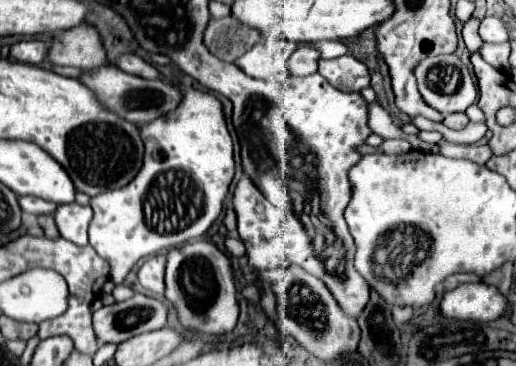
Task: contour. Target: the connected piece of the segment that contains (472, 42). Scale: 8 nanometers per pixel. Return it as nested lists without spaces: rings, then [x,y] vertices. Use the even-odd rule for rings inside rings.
[[[470,19],[464,25],[464,29],[462,29],[462,37],[464,37],[464,43],[466,43],[466,47],[468,47],[470,53],[478,53],[480,47],[482,47],[482,43],[484,43],[480,39],[480,35],[478,35],[478,25],[480,25],[478,19]]]

